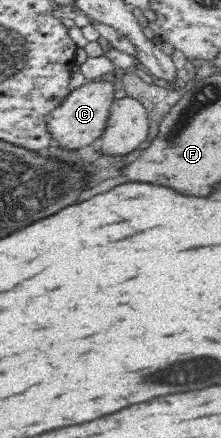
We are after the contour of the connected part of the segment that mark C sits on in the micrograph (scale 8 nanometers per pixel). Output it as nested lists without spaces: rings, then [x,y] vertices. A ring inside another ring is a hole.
[[[97,79],[96,82],[87,81],[73,91],[45,116],[44,126],[47,128],[50,138],[57,141],[58,147],[65,151],[76,151],[81,147],[91,145],[103,133],[111,104],[115,101],[113,97],[117,87],[117,84]]]

